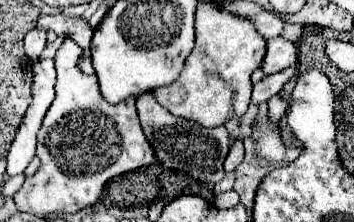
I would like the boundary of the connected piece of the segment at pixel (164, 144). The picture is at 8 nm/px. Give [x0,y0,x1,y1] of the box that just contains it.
[137,93,229,183]

